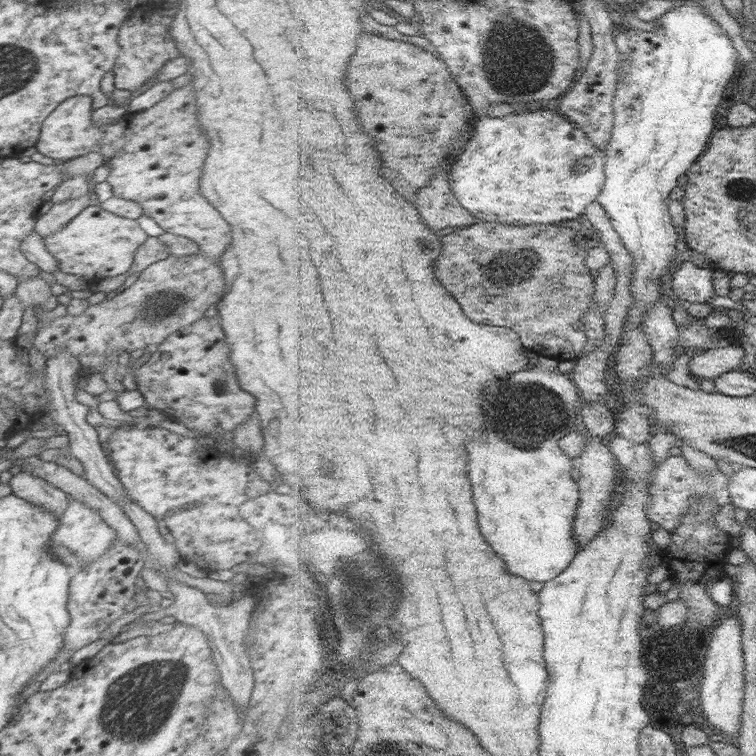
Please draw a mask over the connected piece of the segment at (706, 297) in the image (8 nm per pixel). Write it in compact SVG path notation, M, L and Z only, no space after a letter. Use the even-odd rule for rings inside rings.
M685 256L679 263L680 268L672 273L673 290L682 300L692 303L708 303L714 300L716 284L715 269L702 268Z

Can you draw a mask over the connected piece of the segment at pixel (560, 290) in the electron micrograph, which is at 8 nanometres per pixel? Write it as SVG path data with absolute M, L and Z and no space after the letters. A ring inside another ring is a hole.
M478 221L471 227L466 227L466 229L461 229L460 227L457 231L454 231L454 233L444 235L441 239L445 249L435 264L437 275L442 281L442 284L444 284L444 286L446 286L446 288L448 288L448 290L463 304L463 309L472 320L475 320L480 324L492 324L518 330L518 332L522 334L524 344L526 344L530 350L536 352L540 357L551 357L552 359L561 360L578 360L589 352L590 341L585 323L585 316L589 313L593 302L596 301L597 279L594 279L594 276L592 276L592 272L590 272L591 268L587 263L589 252L582 248L582 246L578 246L578 242L576 242L576 230L574 230L574 228L570 228L570 226L561 226L560 224L546 226L544 226L544 224L510 226L510 224L504 224L503 222L498 224L498 222Z

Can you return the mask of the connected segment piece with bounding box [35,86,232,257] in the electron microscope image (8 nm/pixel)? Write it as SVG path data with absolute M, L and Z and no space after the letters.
M192 86L174 89L154 106L128 111L114 124L108 125L95 126L91 122L93 110L91 100L90 95L78 95L64 99L64 102L45 118L38 142L35 144L36 150L48 158L53 158L56 163L67 162L91 152L101 154L103 164L110 168L105 181L112 186L114 197L133 200L141 204L143 214L153 218L161 229L191 239L198 245L204 256L207 252L220 257L224 248L232 240L232 232L230 232L230 226L220 216L220 212L216 212L216 208L212 208L199 189L202 165L210 143L199 126L196 96L192 92Z

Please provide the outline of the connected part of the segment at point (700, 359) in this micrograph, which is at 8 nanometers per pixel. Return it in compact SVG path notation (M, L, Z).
M740 343L727 347L708 349L699 355L694 354L694 358L689 362L690 372L703 377L710 382L716 378L720 378L722 374L726 374L732 370L741 369L740 366L743 364L742 358L744 358L744 354L744 349L741 347Z

